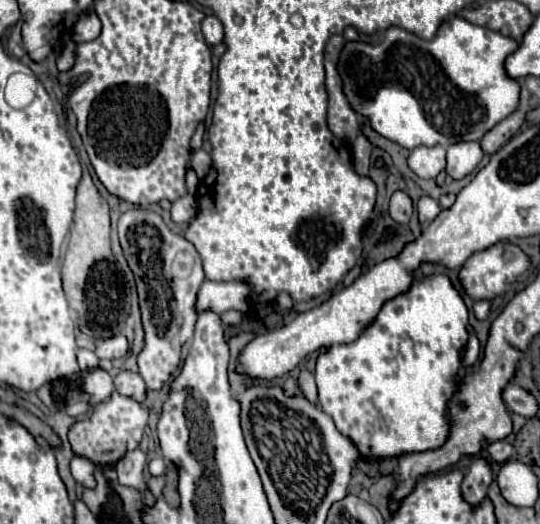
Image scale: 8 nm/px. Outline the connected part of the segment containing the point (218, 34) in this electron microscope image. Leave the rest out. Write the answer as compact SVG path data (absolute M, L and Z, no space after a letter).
M206 16L202 20L202 34L208 44L220 44L224 38L224 28L222 22L216 16Z

